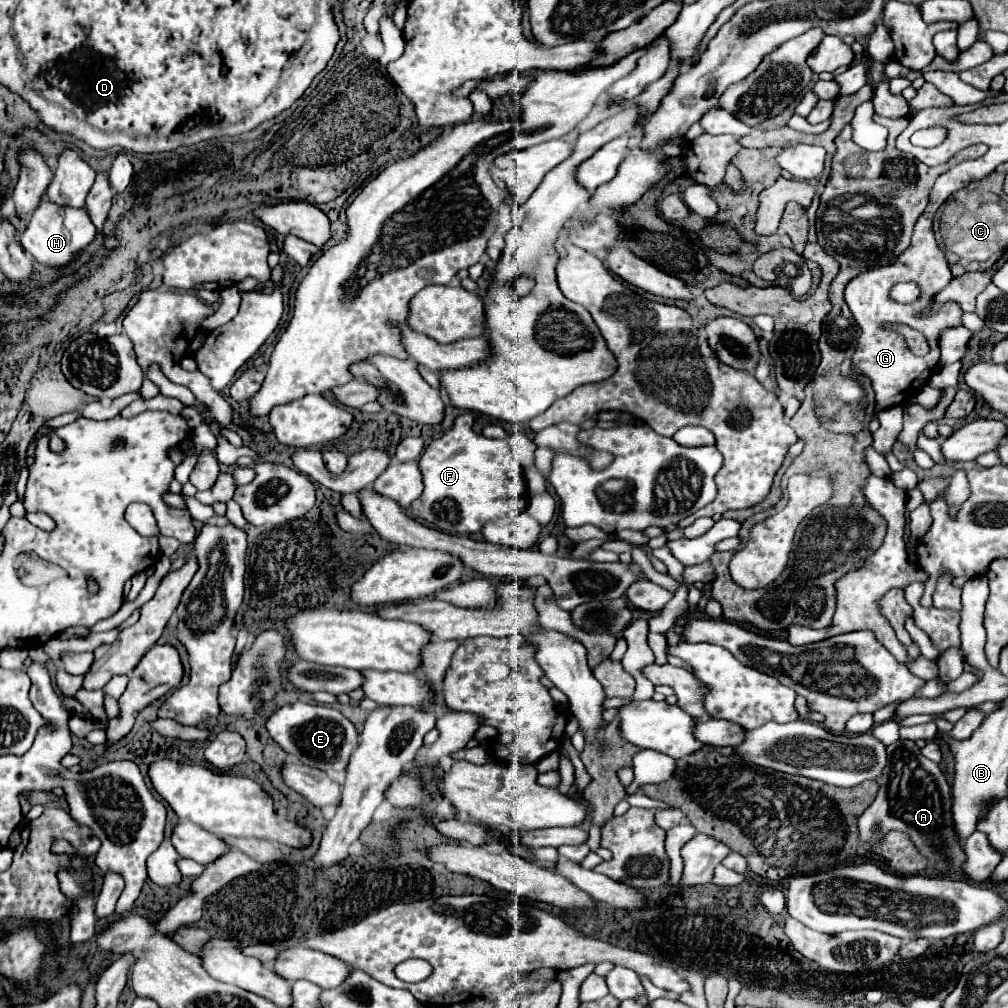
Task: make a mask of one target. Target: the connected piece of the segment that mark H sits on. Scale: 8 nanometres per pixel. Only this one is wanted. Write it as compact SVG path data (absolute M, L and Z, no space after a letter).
M41 202L41 208L37 208L37 212L33 212L33 216L27 224L27 230L23 232L21 246L39 264L45 264L51 268L65 268L95 240L95 234L97 232L93 228L85 208L73 210L73 208L61 208L57 204Z

